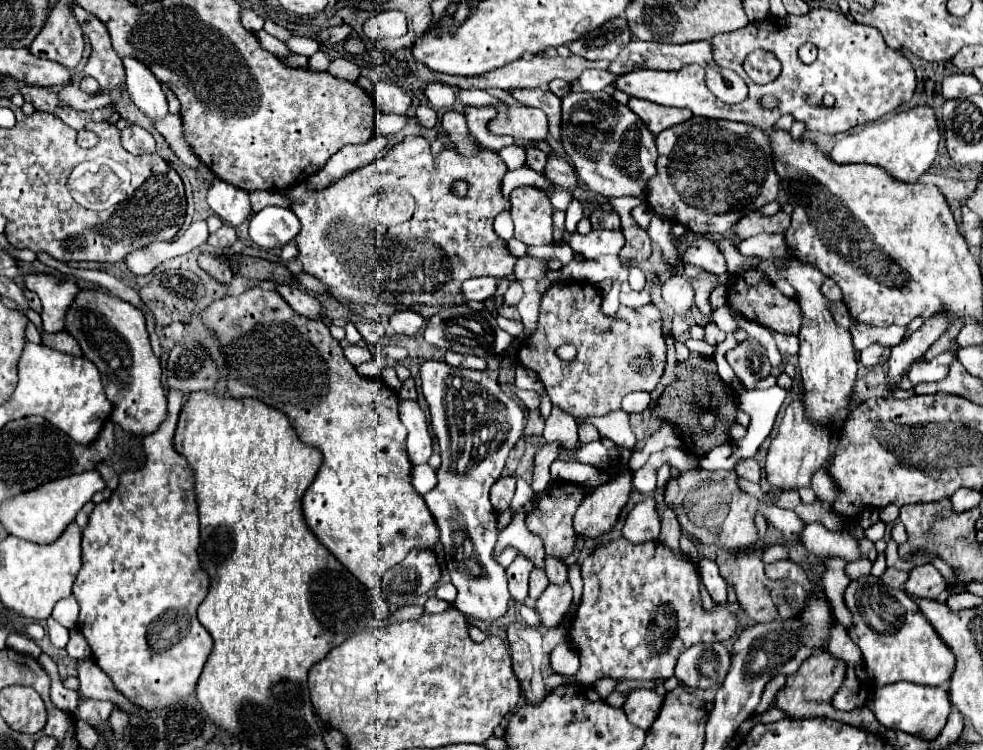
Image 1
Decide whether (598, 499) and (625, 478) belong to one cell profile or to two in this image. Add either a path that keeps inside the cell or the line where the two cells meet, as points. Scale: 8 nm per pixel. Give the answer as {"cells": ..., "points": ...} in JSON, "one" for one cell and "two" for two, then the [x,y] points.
{"cells":"one","points":[[614,494]]}

